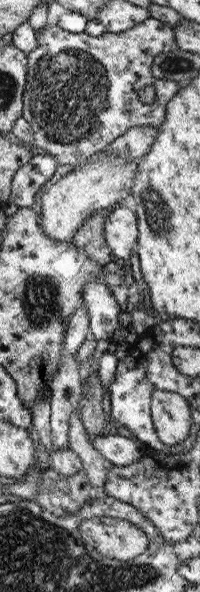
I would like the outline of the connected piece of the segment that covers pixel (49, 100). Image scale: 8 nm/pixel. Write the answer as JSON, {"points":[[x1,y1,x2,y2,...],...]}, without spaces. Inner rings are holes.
{"points":[[151,17,126,31,105,31,100,36,92,36,86,32,67,32,59,25,46,24,41,31,36,32,36,36,37,47,28,54,22,117,31,125,35,137,35,151,55,156,59,164,84,164,89,157,107,148,115,138,135,126,158,128,165,120,167,103,182,87,174,81,163,80,157,84,157,80,151,74,151,63,159,53,178,48,174,26,161,20],[149,85,158,87,156,102,143,103,138,92]]}

